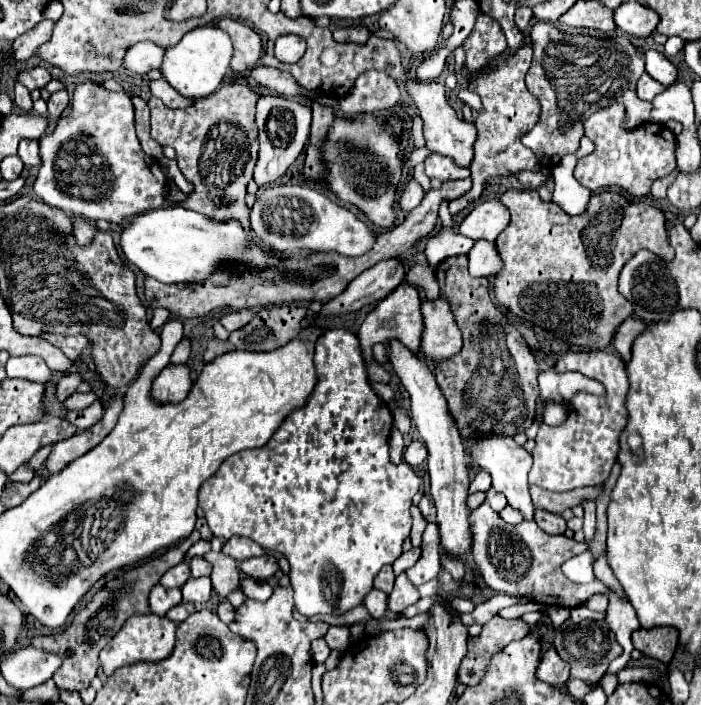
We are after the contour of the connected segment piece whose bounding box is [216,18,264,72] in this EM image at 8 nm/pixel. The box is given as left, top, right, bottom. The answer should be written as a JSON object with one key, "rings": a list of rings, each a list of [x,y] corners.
{"rings":[[[222,18],[216,22],[218,28],[230,34],[234,42],[234,58],[232,58],[232,70],[234,72],[250,72],[258,64],[262,56],[262,38],[248,28],[242,22],[236,22],[232,18]]]}

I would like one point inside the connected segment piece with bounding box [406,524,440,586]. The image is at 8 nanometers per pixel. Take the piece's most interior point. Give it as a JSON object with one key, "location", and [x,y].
{"location":[427,568]}

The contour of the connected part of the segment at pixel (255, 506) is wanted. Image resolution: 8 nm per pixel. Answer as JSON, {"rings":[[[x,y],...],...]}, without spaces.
{"rings":[[[332,328],[332,330],[324,332],[316,340],[314,366],[316,366],[316,374],[318,374],[316,386],[314,386],[312,394],[308,396],[306,404],[292,410],[284,418],[282,426],[274,432],[274,436],[270,438],[270,442],[266,446],[256,448],[256,450],[242,450],[242,452],[226,458],[224,464],[218,468],[218,472],[212,478],[208,478],[198,492],[198,504],[204,510],[204,518],[210,526],[210,530],[214,532],[214,536],[218,536],[222,540],[228,540],[232,536],[248,536],[256,544],[260,544],[262,548],[272,550],[272,552],[282,552],[288,558],[288,562],[290,562],[288,576],[290,576],[290,582],[294,588],[294,602],[296,602],[296,610],[302,616],[346,614],[348,610],[352,610],[364,602],[364,596],[374,588],[374,578],[380,572],[380,568],[386,564],[392,564],[402,554],[402,544],[410,536],[410,526],[412,526],[412,518],[410,518],[412,496],[420,488],[420,478],[414,474],[414,470],[406,462],[392,464],[392,460],[390,460],[388,438],[390,438],[390,430],[394,426],[392,414],[368,382],[368,368],[366,368],[366,360],[362,356],[362,350],[360,350],[358,336],[348,330],[342,330],[342,328]]]}

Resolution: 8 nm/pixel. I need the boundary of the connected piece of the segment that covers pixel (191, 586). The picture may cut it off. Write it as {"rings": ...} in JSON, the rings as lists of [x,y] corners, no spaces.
{"rings":[[[206,576],[204,578],[190,578],[182,586],[182,598],[192,604],[208,602],[210,594],[212,594],[212,584],[210,584],[210,578],[206,578]]]}

